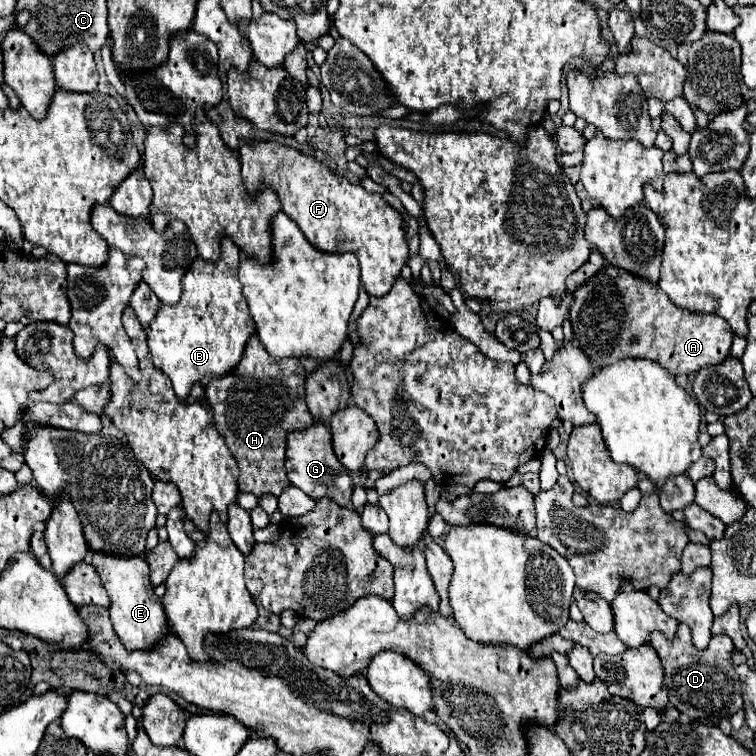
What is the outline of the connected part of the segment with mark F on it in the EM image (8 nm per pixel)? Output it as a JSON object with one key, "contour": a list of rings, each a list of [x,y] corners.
{"contour":[[[245,142],[239,154],[243,166],[243,182],[251,196],[263,190],[263,186],[273,188],[283,204],[283,212],[301,228],[311,246],[329,254],[353,252],[361,264],[361,280],[369,296],[385,296],[391,290],[393,280],[397,280],[409,256],[403,232],[403,216],[393,206],[389,206],[379,194],[369,194],[359,184],[351,184],[349,180],[337,176],[333,170],[321,166],[315,158],[275,142]]]}

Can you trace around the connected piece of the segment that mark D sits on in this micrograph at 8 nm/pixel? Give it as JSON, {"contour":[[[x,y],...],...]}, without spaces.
{"contour":[[[679,624],[673,640],[665,640],[665,636],[653,632],[649,642],[653,648],[657,648],[657,656],[665,668],[669,702],[679,712],[685,712],[691,720],[715,726],[721,718],[729,718],[743,708],[741,682],[731,664],[733,642],[729,636],[713,636],[705,650],[697,650],[691,642],[689,626]]]}

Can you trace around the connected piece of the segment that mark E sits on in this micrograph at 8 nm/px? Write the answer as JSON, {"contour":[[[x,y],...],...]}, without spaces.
{"contour":[[[93,554],[91,562],[97,568],[101,582],[111,598],[111,624],[119,640],[127,650],[153,650],[165,634],[169,634],[169,624],[161,602],[157,600],[153,586],[149,582],[149,566],[143,558],[119,558],[109,554]]]}

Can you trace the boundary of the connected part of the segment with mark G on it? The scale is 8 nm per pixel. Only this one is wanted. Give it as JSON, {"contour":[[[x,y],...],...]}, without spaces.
{"contour":[[[315,422],[305,432],[293,432],[287,438],[287,476],[293,486],[313,500],[331,498],[337,506],[349,506],[353,494],[353,474],[341,466],[331,446],[331,432],[325,424]]]}

